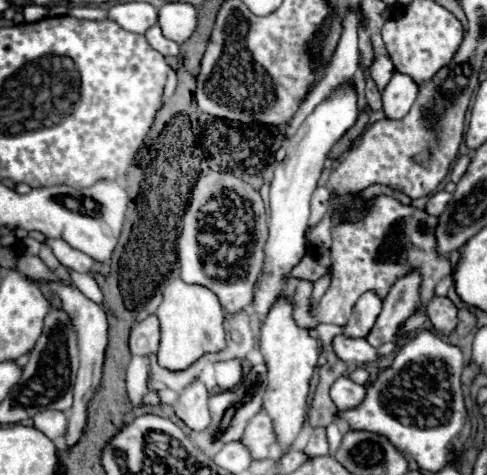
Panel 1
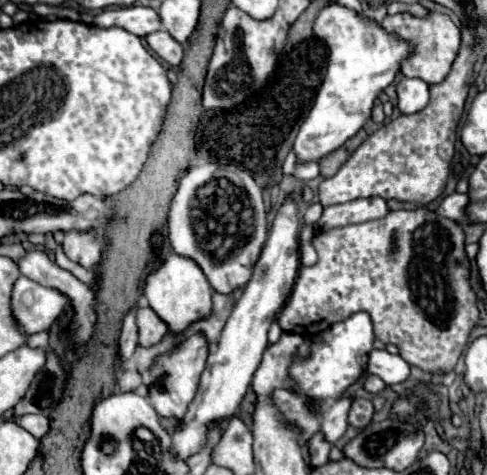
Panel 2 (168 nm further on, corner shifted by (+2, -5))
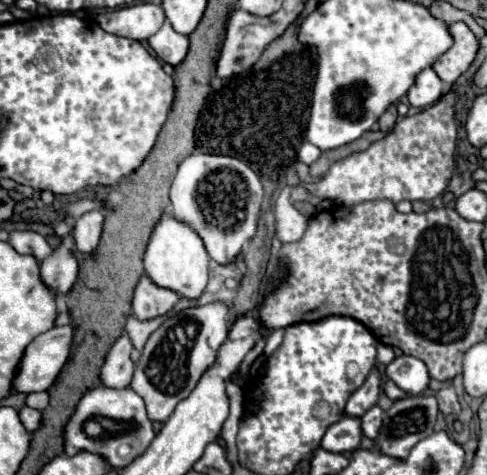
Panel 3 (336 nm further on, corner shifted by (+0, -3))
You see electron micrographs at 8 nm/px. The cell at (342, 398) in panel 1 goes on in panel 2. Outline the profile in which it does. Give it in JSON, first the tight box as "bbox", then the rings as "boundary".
{"bbox":[348,397,374,429],"boundary":[[[354,397],[352,405],[350,405],[350,413],[348,413],[348,423],[356,429],[364,429],[370,423],[372,413],[374,413],[374,407],[368,399]]]}

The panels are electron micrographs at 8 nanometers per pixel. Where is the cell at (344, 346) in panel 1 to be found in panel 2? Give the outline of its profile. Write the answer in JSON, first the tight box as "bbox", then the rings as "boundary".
{"bbox":[366,349,410,385],"boundary":[[[374,349],[368,355],[366,371],[378,375],[386,385],[394,385],[408,379],[410,365],[400,355],[390,355],[386,349]]]}

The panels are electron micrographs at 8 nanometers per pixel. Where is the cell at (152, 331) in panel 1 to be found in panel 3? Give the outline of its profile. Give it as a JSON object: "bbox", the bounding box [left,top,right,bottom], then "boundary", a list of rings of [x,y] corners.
{"bbox":[132,275,180,319],"boundary":[[[142,275],[132,301],[132,311],[138,319],[152,319],[158,315],[166,315],[176,303],[180,295],[172,289],[158,287],[148,275]]]}

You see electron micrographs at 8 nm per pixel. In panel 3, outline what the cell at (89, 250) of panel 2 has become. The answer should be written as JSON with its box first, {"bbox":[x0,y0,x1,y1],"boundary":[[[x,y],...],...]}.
{"bbox":[74,211,104,253],"boundary":[[[90,211],[88,215],[82,215],[74,223],[74,235],[76,235],[76,247],[80,253],[92,253],[98,247],[100,235],[102,235],[102,223],[104,213],[102,211]]]}

